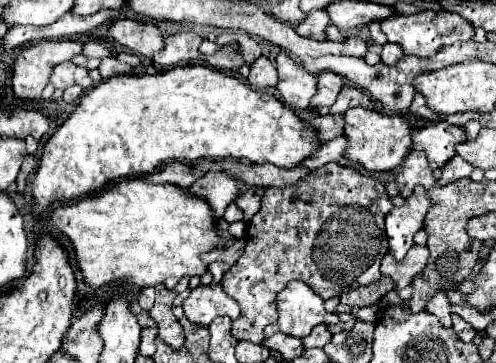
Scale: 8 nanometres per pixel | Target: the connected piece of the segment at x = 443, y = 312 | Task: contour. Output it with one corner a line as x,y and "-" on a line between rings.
437,291
425,305
425,311
439,317
443,327
451,327
451,303
443,291

